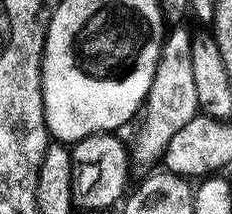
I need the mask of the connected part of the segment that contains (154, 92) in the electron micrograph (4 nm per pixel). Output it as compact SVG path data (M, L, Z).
M185 23L174 24L165 35L153 83L143 106L145 126L141 129L141 153L145 157L160 158L171 135L175 135L179 127L187 127L187 123L191 123L191 119L199 113L195 95L195 75L191 63L191 49L195 37L194 34L189 34L187 26Z

